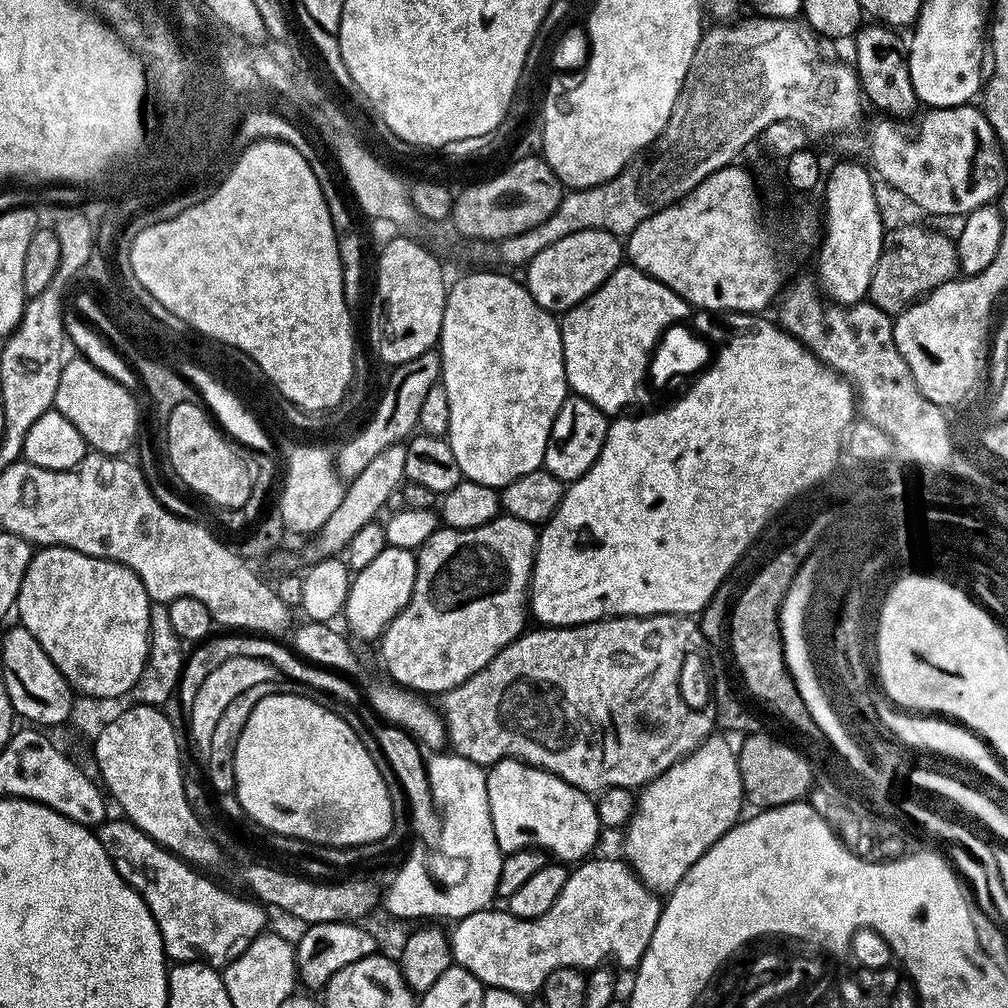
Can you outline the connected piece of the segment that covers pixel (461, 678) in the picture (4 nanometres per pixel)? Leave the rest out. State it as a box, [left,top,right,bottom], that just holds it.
[378,514,538,694]

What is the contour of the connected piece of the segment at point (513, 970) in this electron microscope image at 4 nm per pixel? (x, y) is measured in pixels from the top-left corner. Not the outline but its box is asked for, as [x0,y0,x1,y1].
[448,859,661,998]

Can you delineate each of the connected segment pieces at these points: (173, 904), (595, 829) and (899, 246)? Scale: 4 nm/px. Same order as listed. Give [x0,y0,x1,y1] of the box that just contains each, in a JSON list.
[[94,819,269,969],[486,760,602,862],[867,224,957,314]]

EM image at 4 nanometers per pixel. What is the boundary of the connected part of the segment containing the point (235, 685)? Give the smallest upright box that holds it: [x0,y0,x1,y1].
[186,658,278,781]

